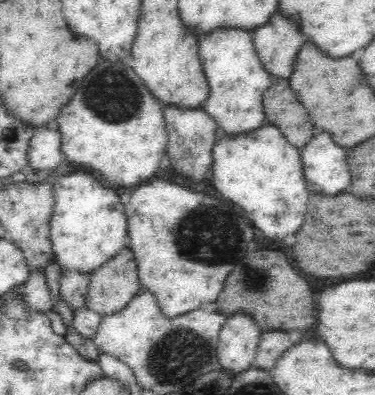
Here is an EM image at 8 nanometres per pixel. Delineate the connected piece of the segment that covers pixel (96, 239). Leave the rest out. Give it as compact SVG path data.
M76 170L51 185L54 207L48 232L54 264L60 275L91 275L126 247L125 209L113 189L103 187L92 175Z

